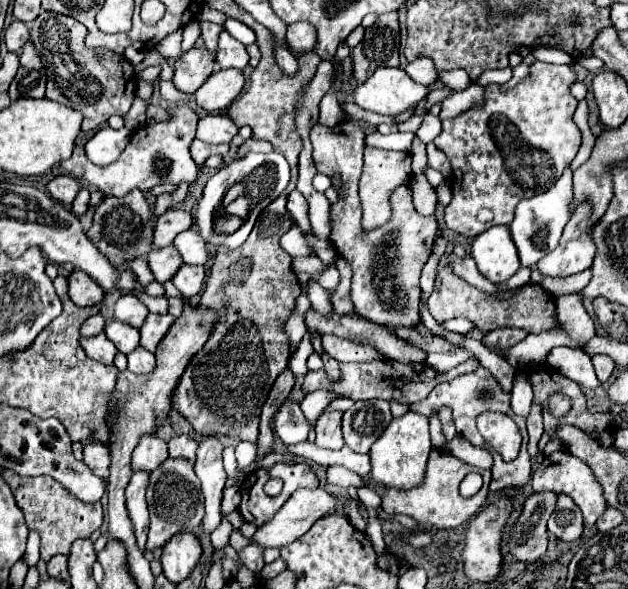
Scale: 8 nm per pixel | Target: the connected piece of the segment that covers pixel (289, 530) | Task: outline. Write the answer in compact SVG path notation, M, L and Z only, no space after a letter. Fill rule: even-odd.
M317 487L317 489L297 489L297 491L289 497L289 501L277 511L277 515L275 515L269 523L265 523L263 527L257 529L257 533L253 535L253 545L249 545L249 547L245 547L243 551L239 551L241 561L243 561L251 571L261 571L261 569L263 569L261 547L283 547L283 545L293 543L295 539L299 539L301 535L305 535L317 519L321 519L323 515L331 513L331 511L337 509L339 505L343 507L343 511L345 511L345 515L349 517L351 525L359 531L364 532L367 522L361 516L361 509L359 509L359 501L357 501L357 499L331 495L331 493L327 493L323 487Z

